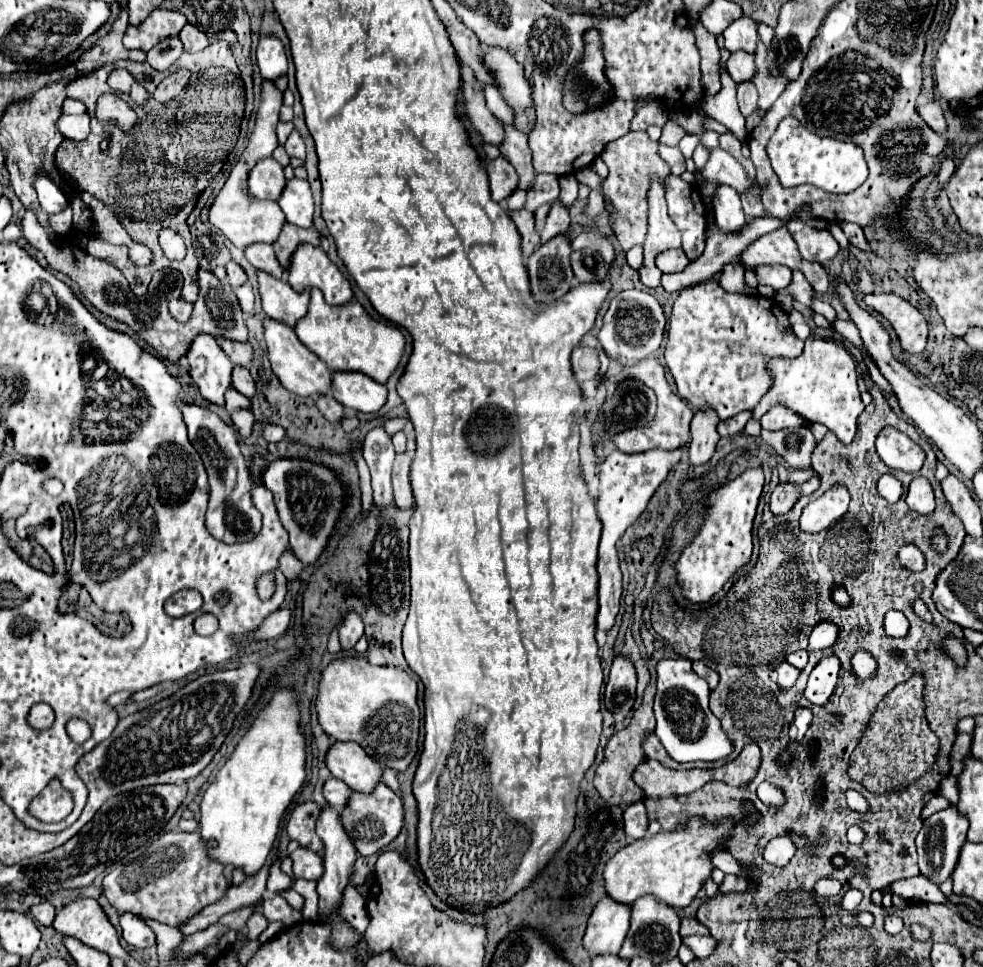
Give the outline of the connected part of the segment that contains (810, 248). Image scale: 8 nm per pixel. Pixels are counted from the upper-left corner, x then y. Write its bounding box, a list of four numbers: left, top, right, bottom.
[786,219,840,263]

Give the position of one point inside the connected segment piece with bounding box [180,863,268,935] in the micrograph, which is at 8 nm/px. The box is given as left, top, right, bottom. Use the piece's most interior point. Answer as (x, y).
(251, 891)

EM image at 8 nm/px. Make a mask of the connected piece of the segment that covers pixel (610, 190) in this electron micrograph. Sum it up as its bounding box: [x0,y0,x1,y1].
[602,131,670,251]

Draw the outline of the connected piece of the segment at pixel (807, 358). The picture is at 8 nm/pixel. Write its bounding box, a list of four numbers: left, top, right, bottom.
[753,337,864,445]

